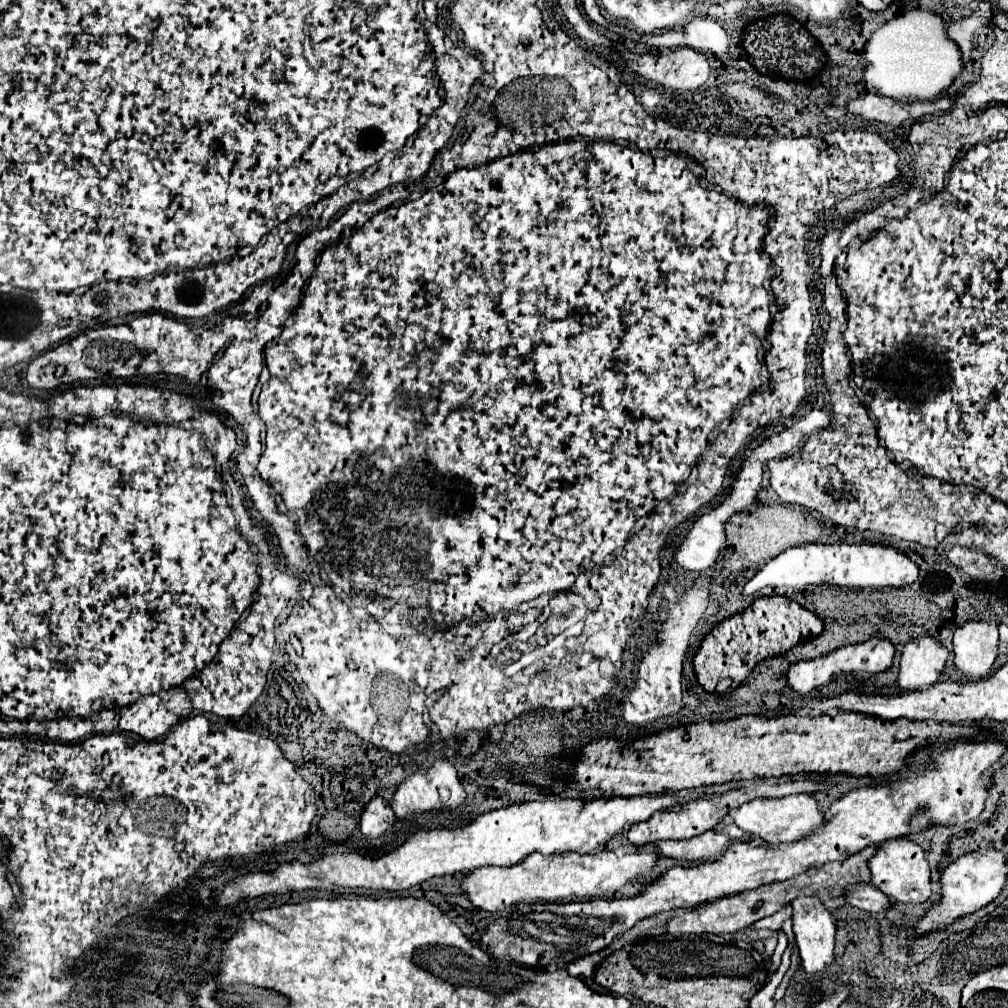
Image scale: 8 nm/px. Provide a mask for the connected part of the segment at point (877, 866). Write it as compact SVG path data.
M908 837L886 841L878 847L880 851L870 859L870 871L872 871L872 885L878 887L882 893L892 897L900 903L924 903L930 899L930 867L926 861L926 855L920 845L910 841Z

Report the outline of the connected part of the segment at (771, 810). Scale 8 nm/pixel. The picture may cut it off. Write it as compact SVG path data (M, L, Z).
M806 793L788 795L782 799L754 799L754 801L740 805L734 811L730 811L730 815L740 829L744 829L746 833L756 835L772 845L800 841L802 837L808 837L824 827L824 813L818 809L818 801Z

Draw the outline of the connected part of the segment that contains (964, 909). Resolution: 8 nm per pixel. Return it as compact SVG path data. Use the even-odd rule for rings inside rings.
M998 851L966 853L958 861L948 865L948 869L942 871L940 883L942 883L942 901L934 909L930 909L924 919L920 919L916 923L916 933L918 935L942 929L948 923L952 923L954 919L970 915L970 913L978 911L980 907L988 905L992 899L996 899L1002 885L1006 883L1006 859Z

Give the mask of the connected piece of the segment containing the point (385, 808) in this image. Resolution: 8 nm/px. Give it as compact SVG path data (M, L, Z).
M376 797L366 805L362 813L360 831L364 837L376 839L382 837L394 823L396 823L396 815L392 813L392 807L382 797Z

